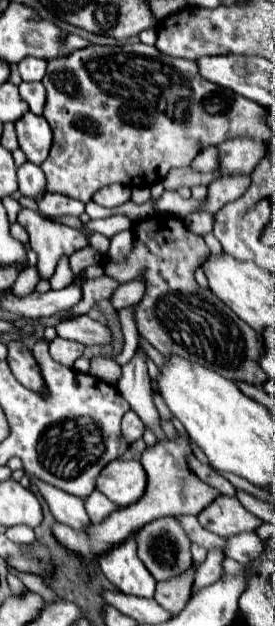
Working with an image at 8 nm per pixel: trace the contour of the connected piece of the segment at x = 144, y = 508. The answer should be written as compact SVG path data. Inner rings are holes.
M179 434L177 438L165 438L155 442L153 446L147 446L141 458L141 464L147 472L147 494L129 508L121 508L103 526L91 526L91 530L73 530L71 526L65 524L55 524L53 534L57 540L67 546L69 550L85 556L85 558L95 558L99 550L107 550L107 546L115 546L115 542L123 542L131 538L131 530L137 530L143 524L149 524L151 520L163 518L163 516L179 516L179 514L201 514L203 508L207 508L217 496L221 496L219 490L211 488L205 484L189 466L187 466L187 456L191 456L191 442L189 436Z

